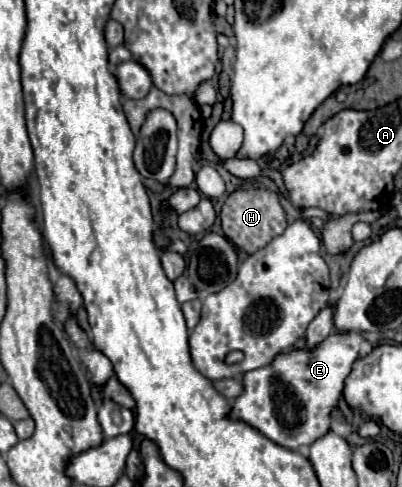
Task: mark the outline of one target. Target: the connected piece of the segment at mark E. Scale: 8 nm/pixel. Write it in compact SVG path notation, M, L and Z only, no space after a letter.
M334 331L324 343L312 349L284 351L268 367L246 371L240 377L244 389L232 401L228 417L244 421L286 449L294 451L302 445L312 445L330 429L330 413L338 405L344 379L350 375L354 359L360 355L360 343L362 335L356 331Z

